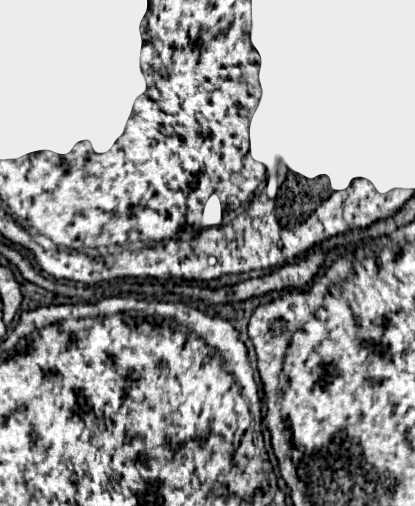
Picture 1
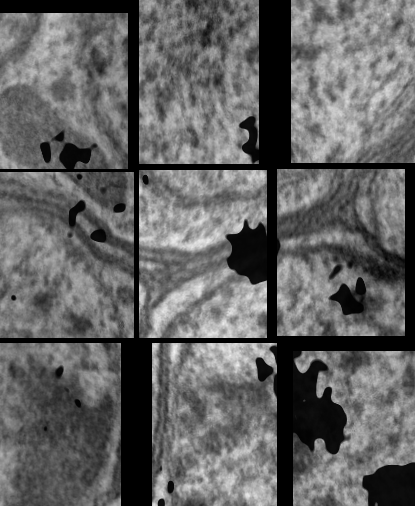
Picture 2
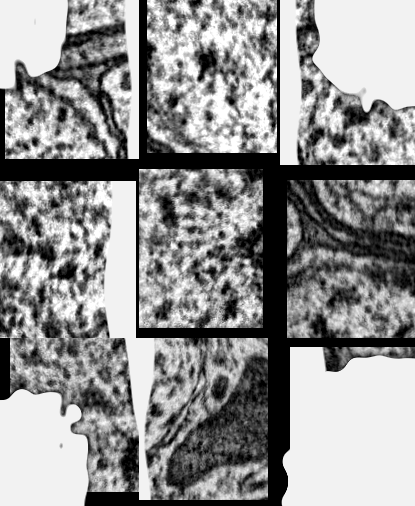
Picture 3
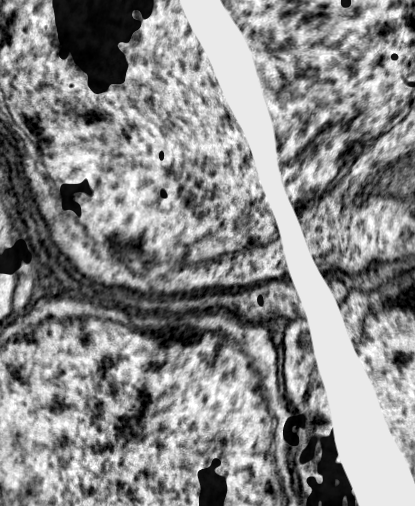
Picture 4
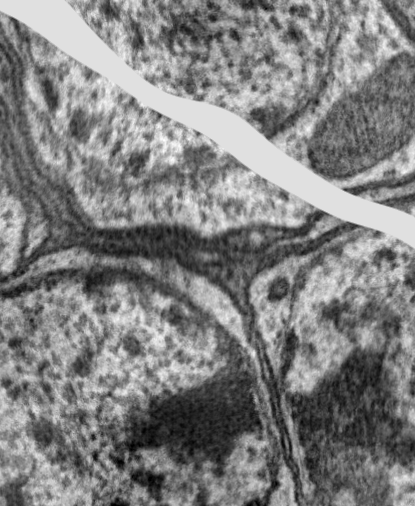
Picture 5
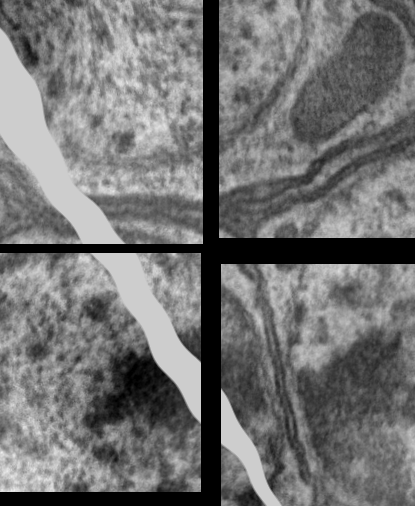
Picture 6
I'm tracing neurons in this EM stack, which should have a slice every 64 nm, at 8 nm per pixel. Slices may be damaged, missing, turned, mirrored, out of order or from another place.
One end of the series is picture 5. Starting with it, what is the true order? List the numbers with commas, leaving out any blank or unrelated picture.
5, 6, 2, 1, 3, 4

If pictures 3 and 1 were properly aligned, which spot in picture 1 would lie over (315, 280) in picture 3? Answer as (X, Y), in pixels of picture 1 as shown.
(40, 341)

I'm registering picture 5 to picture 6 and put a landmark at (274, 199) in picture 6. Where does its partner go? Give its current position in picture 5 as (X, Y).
(267, 250)

